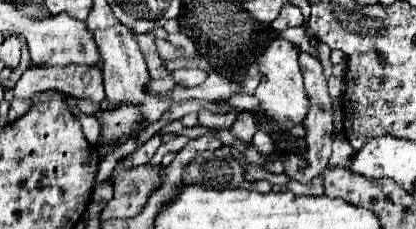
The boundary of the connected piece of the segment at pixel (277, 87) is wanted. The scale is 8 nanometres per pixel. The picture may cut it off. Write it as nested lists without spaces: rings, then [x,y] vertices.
[[[276,38],[266,48],[266,52],[258,58],[258,64],[260,64],[262,80],[260,80],[260,86],[256,88],[254,96],[260,100],[260,106],[266,112],[266,116],[284,128],[304,124],[306,114],[308,114],[308,96],[304,92],[302,72],[298,66],[298,54],[296,54],[292,42],[288,42],[284,38]]]

